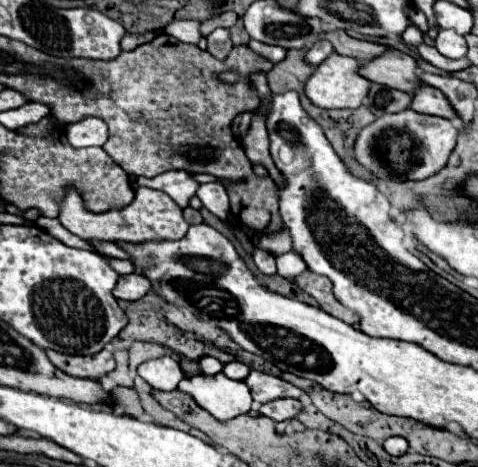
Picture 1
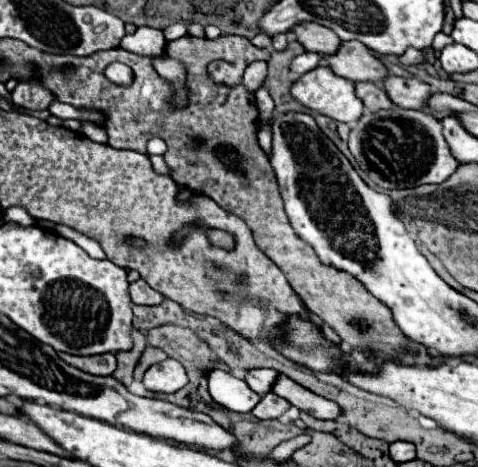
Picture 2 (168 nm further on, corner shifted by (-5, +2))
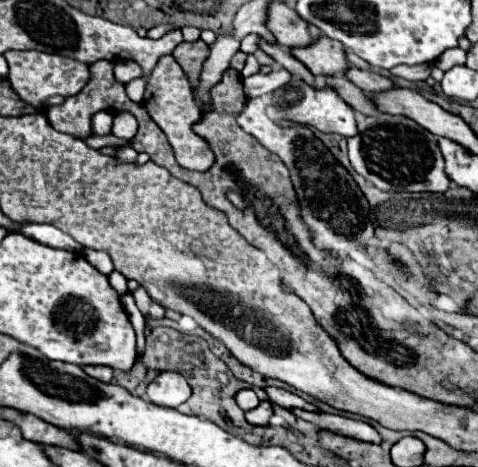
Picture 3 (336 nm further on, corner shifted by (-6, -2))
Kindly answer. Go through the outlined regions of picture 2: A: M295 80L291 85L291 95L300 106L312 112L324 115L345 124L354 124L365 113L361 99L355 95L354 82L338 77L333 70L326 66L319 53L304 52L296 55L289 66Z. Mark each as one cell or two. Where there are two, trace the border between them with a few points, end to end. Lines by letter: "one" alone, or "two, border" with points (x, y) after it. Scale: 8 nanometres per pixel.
A: two, border (324, 63), (309, 70), (295, 77)

